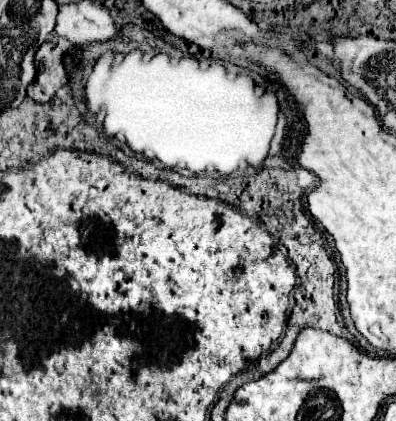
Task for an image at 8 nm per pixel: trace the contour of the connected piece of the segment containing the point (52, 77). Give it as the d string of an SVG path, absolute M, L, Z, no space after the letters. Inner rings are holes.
M52 37L36 53L38 73L36 79L28 85L28 97L32 97L38 103L48 103L54 99L56 91L62 87L62 71L64 71L64 85L70 83L70 77L62 63L62 49L64 53L78 51L78 47L68 39Z

